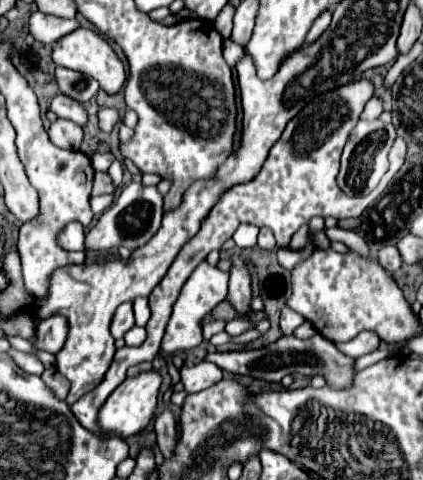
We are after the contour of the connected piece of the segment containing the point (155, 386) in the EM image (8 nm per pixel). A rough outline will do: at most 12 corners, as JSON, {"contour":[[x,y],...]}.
{"contour":[[156,369],[126,377],[98,413],[104,431],[130,437],[156,413]]}

